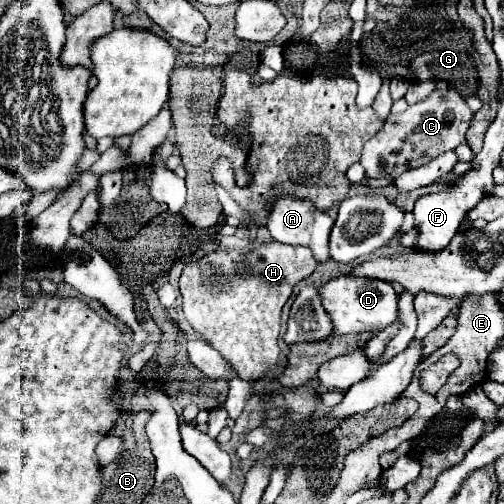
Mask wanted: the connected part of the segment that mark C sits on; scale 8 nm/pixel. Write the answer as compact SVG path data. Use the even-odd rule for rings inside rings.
M437 88L431 96L409 106L405 112L395 116L391 114L383 128L363 146L361 166L365 168L365 176L395 180L403 172L425 166L447 150L455 150L465 142L465 132L469 130L473 114L475 112L465 104L455 88Z

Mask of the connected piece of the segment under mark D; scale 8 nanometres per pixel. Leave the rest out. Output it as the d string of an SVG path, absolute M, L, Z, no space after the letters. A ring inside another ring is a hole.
M339 276L329 282L323 282L317 288L317 292L333 324L331 336L365 332L365 330L379 332L397 320L397 292L393 290L389 282L371 280L371 278L355 278L355 276Z

